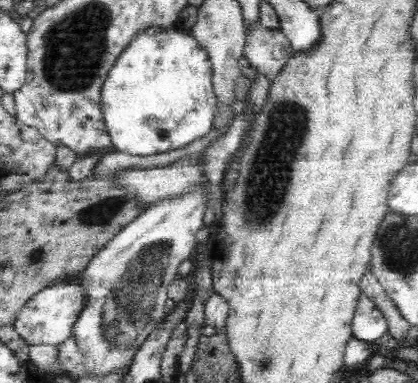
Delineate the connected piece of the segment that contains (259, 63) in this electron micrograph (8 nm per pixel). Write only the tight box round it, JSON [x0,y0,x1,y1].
[243,25,295,81]

